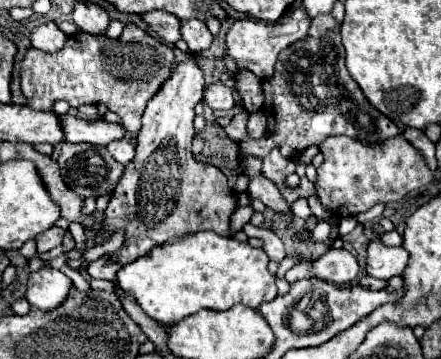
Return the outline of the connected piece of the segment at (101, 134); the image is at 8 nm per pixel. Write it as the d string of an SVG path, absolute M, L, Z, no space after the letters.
M60 114L62 132L68 142L88 142L96 146L106 146L112 140L120 140L126 136L126 130L118 124L110 124L106 120L86 122L72 114Z

